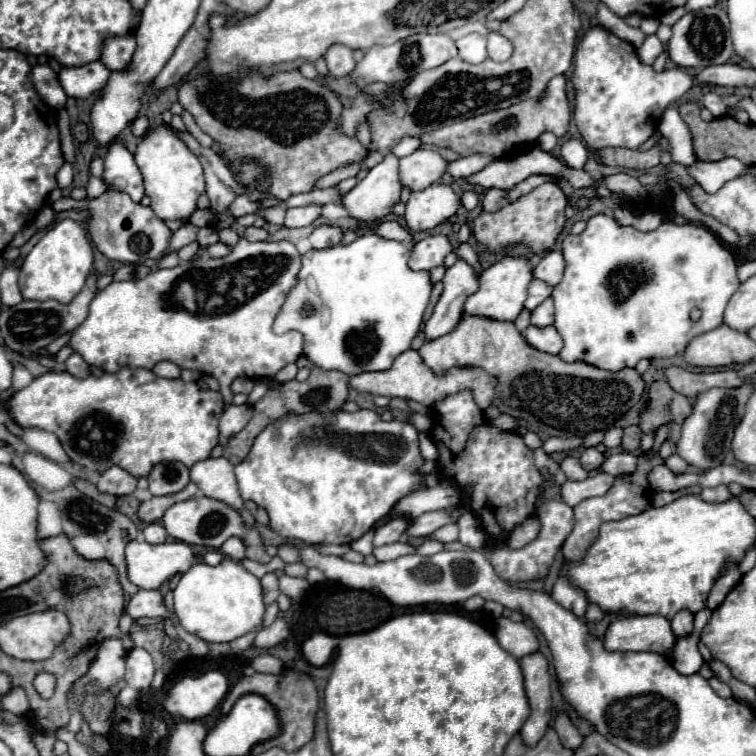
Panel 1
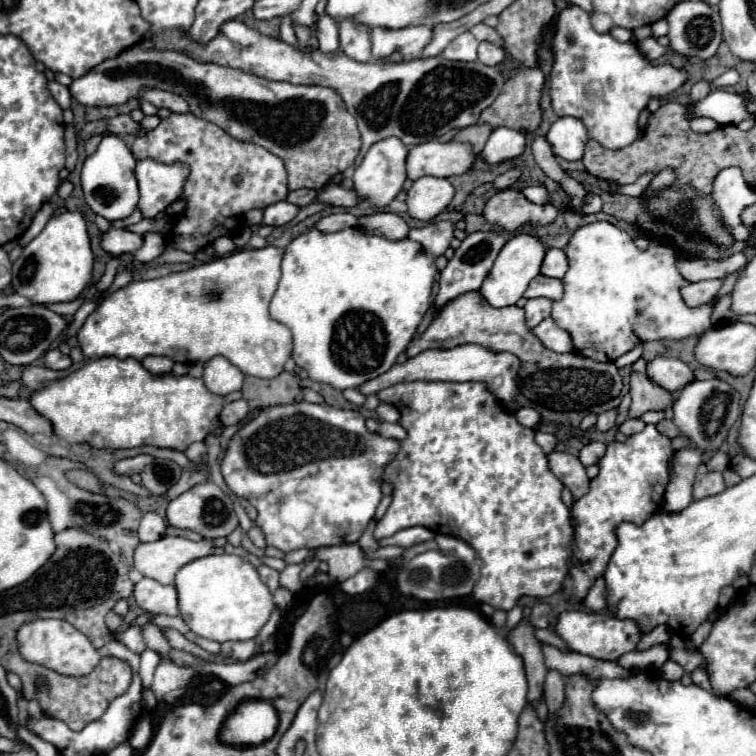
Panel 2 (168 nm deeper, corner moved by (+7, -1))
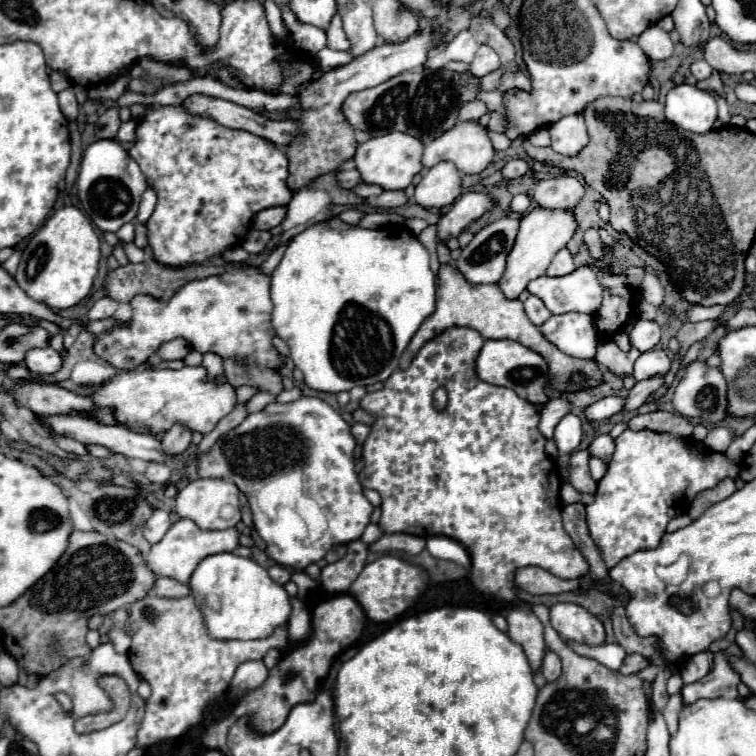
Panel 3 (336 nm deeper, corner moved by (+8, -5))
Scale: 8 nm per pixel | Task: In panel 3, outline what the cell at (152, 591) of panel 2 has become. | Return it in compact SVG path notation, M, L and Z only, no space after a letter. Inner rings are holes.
M158 577L154 583L154 595L158 597L166 597L166 599L182 599L190 593L190 587L184 583L178 583L174 579L168 577Z

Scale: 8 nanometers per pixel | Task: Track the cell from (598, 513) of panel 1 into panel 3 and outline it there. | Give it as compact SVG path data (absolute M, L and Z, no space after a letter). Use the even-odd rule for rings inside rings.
M626 429L616 439L616 451L608 463L606 475L598 481L594 501L586 505L586 523L590 537L602 553L606 567L614 567L620 559L636 553L638 549L654 549L660 543L662 533L672 517L686 513L690 501L702 491L712 489L722 477L736 477L738 465L730 463L722 453L704 451L704 455L692 455L688 441L676 439L668 433L654 433L650 429L630 431Z

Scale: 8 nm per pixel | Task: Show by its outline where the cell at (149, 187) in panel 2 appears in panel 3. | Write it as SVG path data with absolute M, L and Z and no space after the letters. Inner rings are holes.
M148 185L146 191L144 191L144 195L142 195L142 201L140 201L140 211L138 211L136 223L146 225L146 221L148 221L150 215L154 213L154 207L156 207L156 191L154 191L152 185Z

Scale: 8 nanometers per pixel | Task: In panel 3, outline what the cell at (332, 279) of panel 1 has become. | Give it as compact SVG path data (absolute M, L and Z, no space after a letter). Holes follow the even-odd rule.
M330 219L328 223L316 223L296 235L290 245L286 247L286 253L280 261L280 265L272 273L272 325L278 333L280 339L284 339L290 347L290 355L294 365L304 373L304 381L308 387L316 391L326 391L326 393L340 393L340 391L350 391L356 385L372 385L378 381L386 381L398 367L398 361L410 343L410 337L418 331L418 327L432 315L434 311L434 299L436 299L436 285L434 285L434 275L430 271L430 261L428 261L428 249L416 239L416 235L404 227L404 225L386 225L378 229L360 229L346 225L338 219Z

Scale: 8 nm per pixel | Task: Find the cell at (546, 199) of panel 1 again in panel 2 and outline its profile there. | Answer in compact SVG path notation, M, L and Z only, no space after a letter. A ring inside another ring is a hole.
M505 189L491 197L485 205L485 219L497 223L507 231L517 231L525 223L547 225L557 217L559 209L555 205L535 205L523 197L521 191Z

